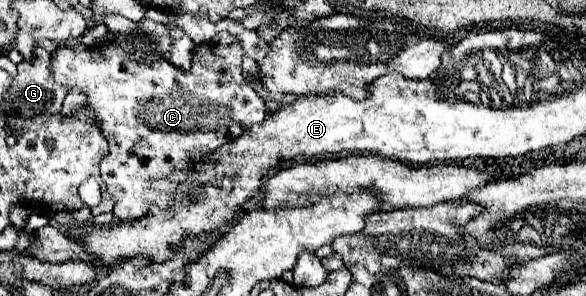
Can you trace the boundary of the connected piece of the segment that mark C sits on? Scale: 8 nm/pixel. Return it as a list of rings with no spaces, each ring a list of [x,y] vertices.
[[[235,42],[231,46],[219,46],[219,44],[203,44],[203,46],[197,46],[195,48],[195,56],[191,60],[191,70],[185,72],[177,66],[173,66],[169,60],[165,60],[163,56],[147,56],[147,58],[133,58],[131,54],[125,54],[121,48],[113,46],[113,44],[97,44],[97,46],[91,46],[91,48],[67,48],[67,46],[61,46],[55,56],[53,56],[53,62],[51,62],[51,72],[53,72],[53,78],[55,82],[59,84],[67,84],[69,88],[75,88],[75,90],[81,90],[87,94],[87,104],[95,110],[95,118],[97,118],[97,126],[103,130],[105,138],[109,140],[109,154],[101,160],[101,178],[103,182],[107,184],[107,190],[111,192],[113,200],[115,200],[115,206],[113,206],[113,216],[115,220],[119,222],[131,222],[133,218],[143,218],[151,206],[157,205],[162,210],[167,210],[174,205],[173,194],[176,191],[177,180],[183,180],[183,176],[187,176],[191,172],[191,166],[195,166],[195,162],[215,162],[213,160],[213,154],[219,146],[227,144],[227,142],[233,142],[235,138],[239,138],[243,134],[243,130],[247,130],[249,126],[253,124],[259,124],[265,120],[267,116],[267,106],[263,102],[263,98],[245,82],[243,74],[241,74],[241,60],[243,60],[243,46],[241,42]]]

